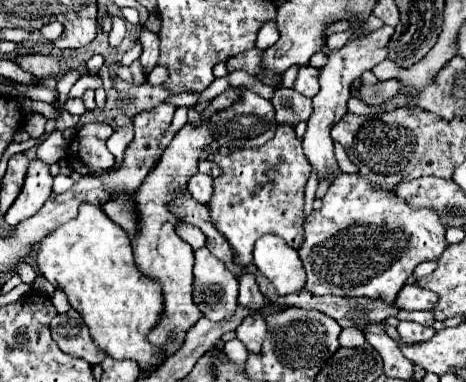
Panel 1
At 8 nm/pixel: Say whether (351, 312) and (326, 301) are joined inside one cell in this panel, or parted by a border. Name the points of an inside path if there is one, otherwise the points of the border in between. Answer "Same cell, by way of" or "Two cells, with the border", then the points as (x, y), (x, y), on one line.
Same cell, by way of (340, 302)

